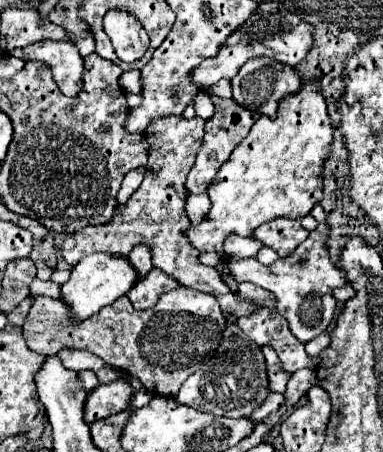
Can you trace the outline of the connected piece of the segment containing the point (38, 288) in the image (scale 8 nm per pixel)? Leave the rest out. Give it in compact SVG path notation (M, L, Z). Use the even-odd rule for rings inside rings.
M34 280L30 284L30 292L36 294L36 296L52 296L52 298L60 298L62 296L62 286L48 280L48 282L42 282L42 280Z

